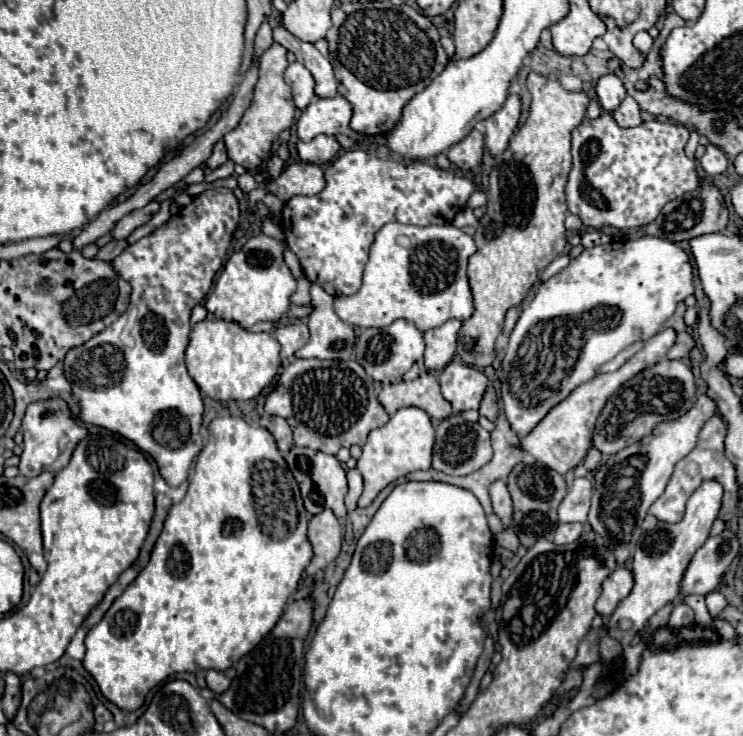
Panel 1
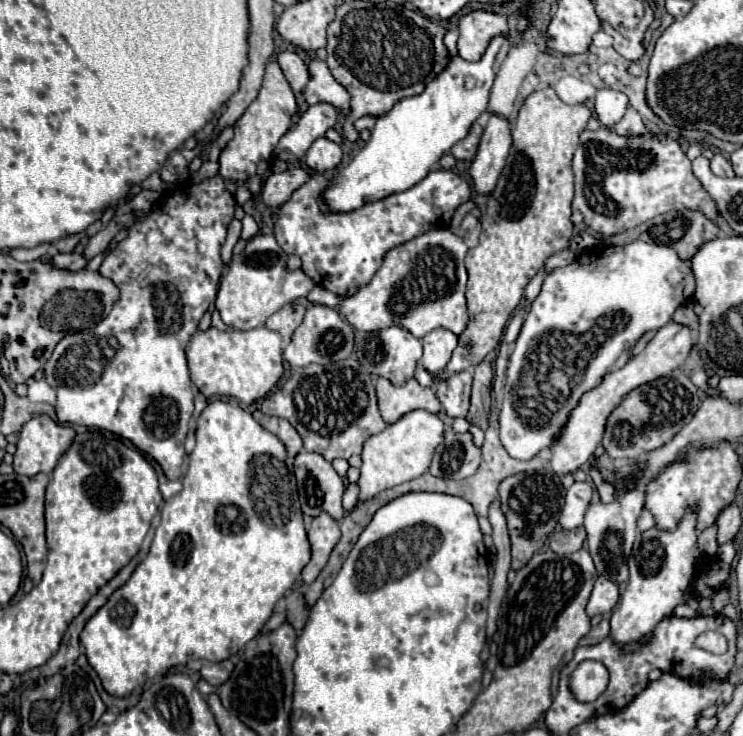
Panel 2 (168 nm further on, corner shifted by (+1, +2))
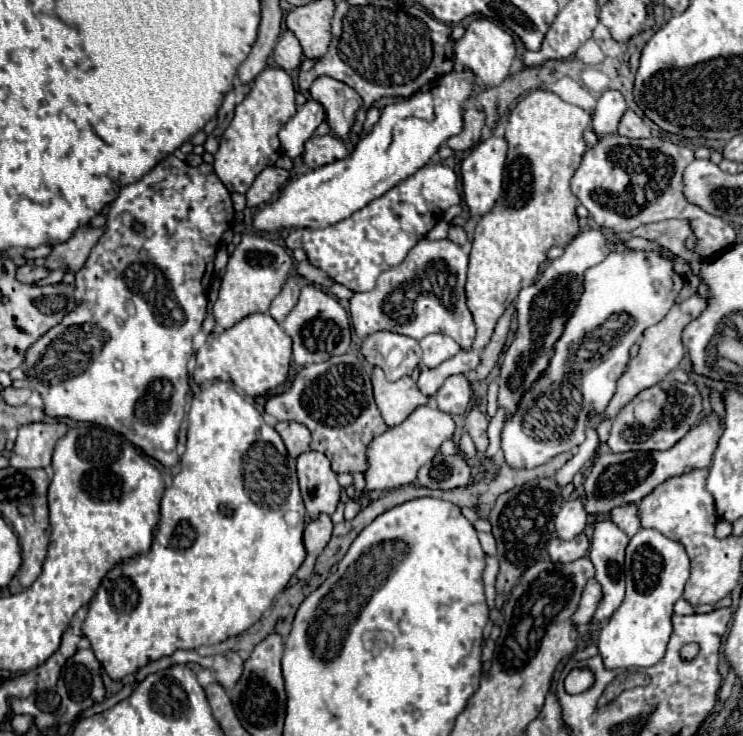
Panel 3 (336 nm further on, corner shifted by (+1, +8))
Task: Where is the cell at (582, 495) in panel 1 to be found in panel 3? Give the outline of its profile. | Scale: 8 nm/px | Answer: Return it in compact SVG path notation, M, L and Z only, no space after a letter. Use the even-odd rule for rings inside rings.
M573 496L571 500L563 502L559 514L555 516L557 536L563 536L565 540L569 540L571 536L577 536L579 532L583 532L585 524L587 524L587 512L583 506L583 498Z

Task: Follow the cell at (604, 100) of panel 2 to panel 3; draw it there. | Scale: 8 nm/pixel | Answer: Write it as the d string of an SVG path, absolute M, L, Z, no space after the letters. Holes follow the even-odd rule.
M605 90L599 96L597 108L593 112L593 122L591 122L593 132L597 134L617 132L617 124L625 110L627 110L627 104L625 104L623 94L619 90Z

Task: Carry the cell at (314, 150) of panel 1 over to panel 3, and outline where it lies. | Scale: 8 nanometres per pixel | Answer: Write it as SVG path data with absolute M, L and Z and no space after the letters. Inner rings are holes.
M315 134L305 142L303 160L309 168L319 168L319 166L325 166L329 162L341 160L345 156L347 156L347 148L345 148L343 140L339 140L333 134L329 134L329 136Z

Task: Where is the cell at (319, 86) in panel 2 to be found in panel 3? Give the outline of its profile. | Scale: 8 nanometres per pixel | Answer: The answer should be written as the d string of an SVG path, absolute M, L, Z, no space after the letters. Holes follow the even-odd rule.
M319 76L311 84L309 94L313 100L323 104L333 134L339 136L341 140L347 140L355 114L362 105L362 99L357 92L335 78Z

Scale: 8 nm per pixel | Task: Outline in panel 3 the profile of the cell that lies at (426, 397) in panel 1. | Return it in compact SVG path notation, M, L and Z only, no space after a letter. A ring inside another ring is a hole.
M375 368L373 374L371 374L371 382L373 382L373 392L375 392L375 402L377 402L377 408L383 416L383 420L387 422L387 426L397 426L399 422L403 422L417 406L423 406L429 402L429 396L425 396L419 388L417 388L417 382L411 378L411 376L403 376L401 380L397 382L389 382L383 374L381 368Z

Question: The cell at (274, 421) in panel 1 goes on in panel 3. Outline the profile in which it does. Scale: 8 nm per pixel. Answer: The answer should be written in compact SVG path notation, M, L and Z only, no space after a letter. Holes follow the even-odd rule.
M277 422L275 430L283 438L291 458L297 458L299 454L309 450L311 434L309 434L309 430L303 424L299 424L299 422Z

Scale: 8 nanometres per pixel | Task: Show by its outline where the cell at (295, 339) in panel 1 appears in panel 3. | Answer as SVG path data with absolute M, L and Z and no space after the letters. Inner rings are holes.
M291 276L281 294L271 302L271 308L269 308L269 314L277 320L277 322L283 322L287 318L287 314L295 308L297 300L299 300L299 292L301 292L301 282L297 276Z

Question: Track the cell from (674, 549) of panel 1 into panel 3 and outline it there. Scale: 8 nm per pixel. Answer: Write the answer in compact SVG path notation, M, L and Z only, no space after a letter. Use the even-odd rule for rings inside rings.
M641 528L627 546L627 594L621 606L613 612L613 616L607 620L607 624L601 628L599 634L599 654L603 658L605 668L631 668L631 666L651 666L663 658L663 652L667 648L669 636L671 636L671 616L673 616L673 604L683 596L683 586L689 578L689 556L685 552L685 546L677 540L671 540L663 536L657 530Z

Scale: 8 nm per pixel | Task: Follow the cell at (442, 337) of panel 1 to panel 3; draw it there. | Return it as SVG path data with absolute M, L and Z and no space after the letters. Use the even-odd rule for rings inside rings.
M429 334L421 340L421 350L423 350L423 358L421 362L427 366L427 368L435 368L439 366L443 360L455 356L455 352L459 352L459 344L445 336L445 334Z

